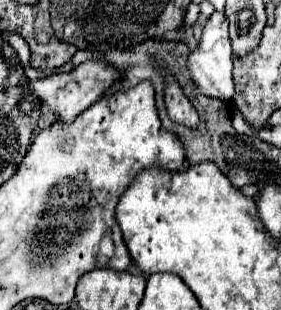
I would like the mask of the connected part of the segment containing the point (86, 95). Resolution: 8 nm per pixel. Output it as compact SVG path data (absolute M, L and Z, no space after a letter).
M91 60L91 62L85 62L85 64L79 64L77 68L73 68L71 72L67 74L51 74L51 76L43 76L43 78L37 78L31 82L31 88L35 90L35 94L41 98L41 102L45 102L51 112L57 114L57 120L63 120L63 122L71 122L75 120L83 110L87 110L97 98L103 96L103 92L107 92L107 88L115 82L123 78L113 66L105 64L105 62L97 62L97 60Z

